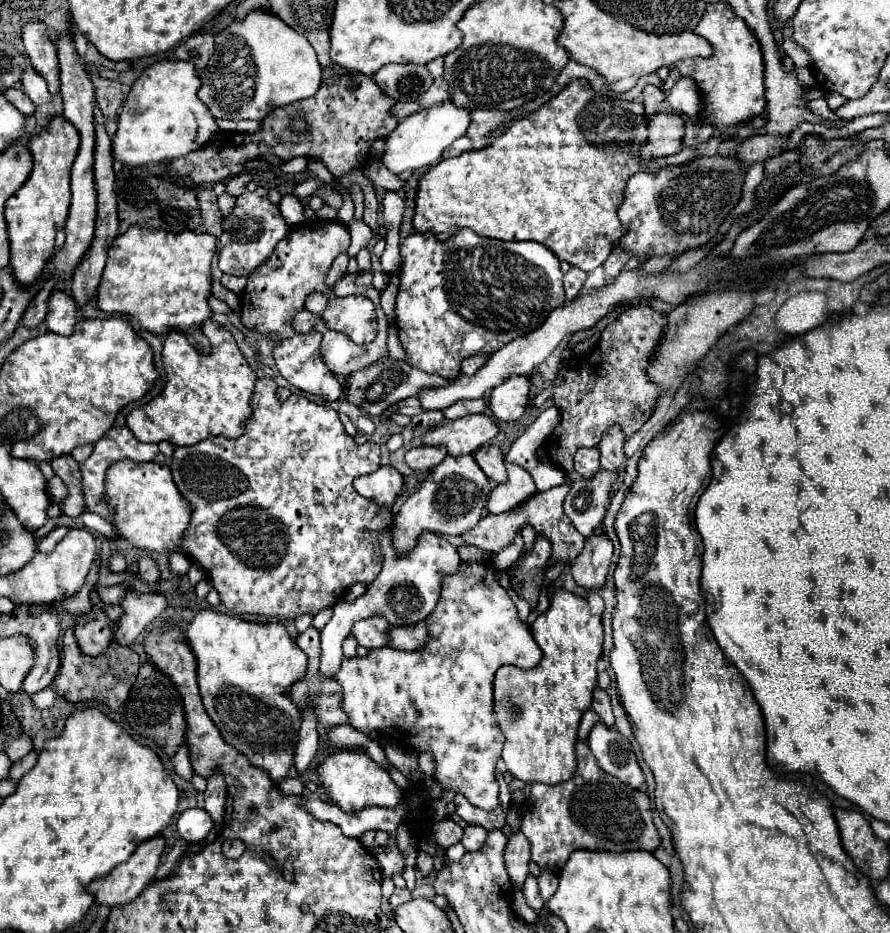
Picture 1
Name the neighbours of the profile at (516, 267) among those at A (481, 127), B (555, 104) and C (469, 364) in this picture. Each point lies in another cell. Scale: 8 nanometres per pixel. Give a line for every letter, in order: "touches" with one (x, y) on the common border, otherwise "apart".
A: apart
B: touches (505, 240)
C: touches (469, 357)

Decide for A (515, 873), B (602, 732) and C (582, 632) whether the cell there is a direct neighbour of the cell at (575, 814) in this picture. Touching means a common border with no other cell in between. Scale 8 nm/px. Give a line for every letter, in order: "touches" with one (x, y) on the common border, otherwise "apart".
A: touches (528, 843)
B: touches (605, 771)
C: touches (572, 774)

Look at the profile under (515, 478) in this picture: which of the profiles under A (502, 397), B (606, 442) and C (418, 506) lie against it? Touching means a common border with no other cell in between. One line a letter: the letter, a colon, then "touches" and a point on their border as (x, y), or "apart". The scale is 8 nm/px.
A: apart
B: apart
C: touches (488, 496)

